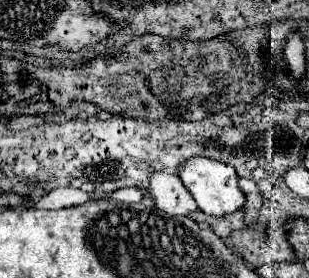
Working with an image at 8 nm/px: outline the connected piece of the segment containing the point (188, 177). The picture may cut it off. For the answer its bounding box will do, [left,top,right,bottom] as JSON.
[180,157,246,217]

